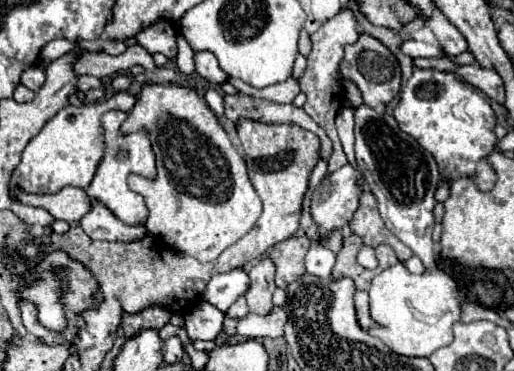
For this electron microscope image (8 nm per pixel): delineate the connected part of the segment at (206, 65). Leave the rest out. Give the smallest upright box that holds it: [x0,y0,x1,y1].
[194,51,226,85]

